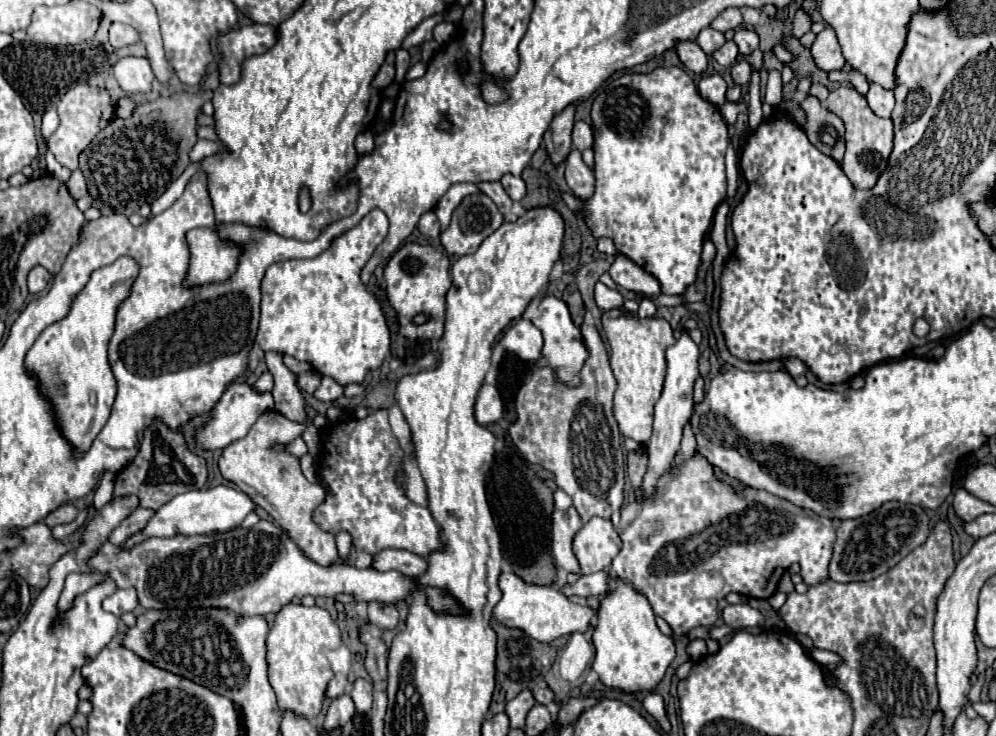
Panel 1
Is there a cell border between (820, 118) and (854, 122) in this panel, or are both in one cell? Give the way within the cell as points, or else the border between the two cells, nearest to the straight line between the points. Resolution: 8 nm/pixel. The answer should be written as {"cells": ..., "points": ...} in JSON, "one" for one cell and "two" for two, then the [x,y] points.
{"cells":"two","points":[[824,103],[826,109],[830,110],[833,114],[839,116],[839,118],[843,121],[844,124],[844,139],[846,150],[844,153],[842,165]]}

